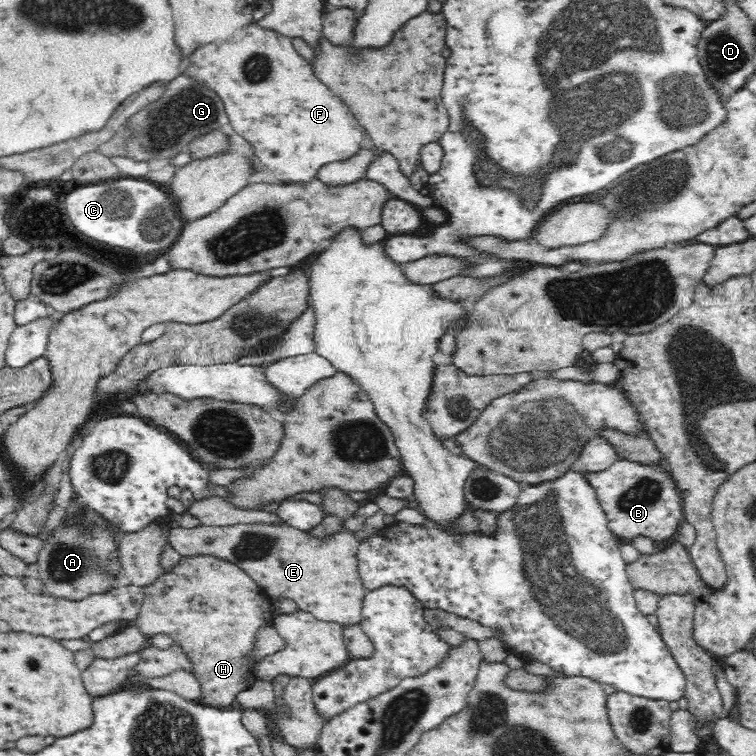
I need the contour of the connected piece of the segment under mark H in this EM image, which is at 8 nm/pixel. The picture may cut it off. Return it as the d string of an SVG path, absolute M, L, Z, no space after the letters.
M193 553L188 556L181 556L180 560L173 565L169 570L160 573L149 586L143 587L143 597L139 606L138 614L133 618L135 626L142 631L150 639L154 636L165 636L172 640L173 644L177 647L179 652L183 654L183 658L187 660L189 668L198 679L201 686L201 700L200 704L208 705L212 708L230 709L237 706L239 702L239 695L247 691L252 684L252 676L256 673L256 664L260 663L262 657L258 656L256 650L259 648L259 632L263 628L270 628L274 626L274 619L278 614L275 612L274 600L268 596L253 578L243 569L240 565L234 564L222 557L212 555L212 553Z

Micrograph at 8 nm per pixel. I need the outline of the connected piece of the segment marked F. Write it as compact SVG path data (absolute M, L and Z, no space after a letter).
M252 24L239 36L196 48L182 59L180 70L206 81L221 96L234 132L252 144L258 162L264 164L276 180L305 183L314 179L318 167L350 156L364 141L364 127L352 118L354 115L344 101L315 77L313 66L298 55L291 40L275 32L264 32Z

